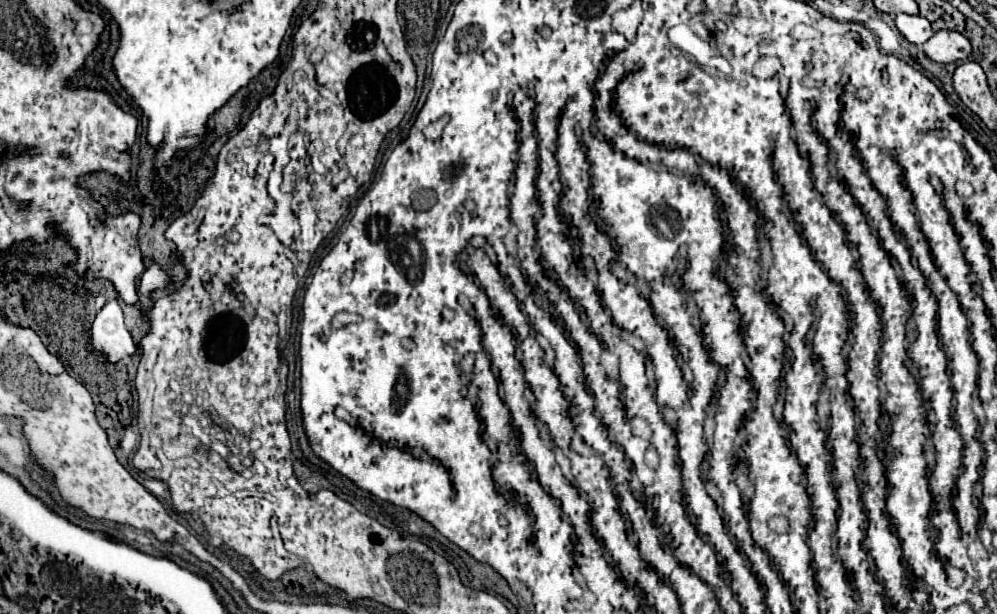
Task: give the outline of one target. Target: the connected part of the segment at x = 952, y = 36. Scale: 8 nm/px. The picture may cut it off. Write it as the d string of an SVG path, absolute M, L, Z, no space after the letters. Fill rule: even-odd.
M938 31L924 43L924 53L936 63L962 61L972 53L970 41L958 31Z

